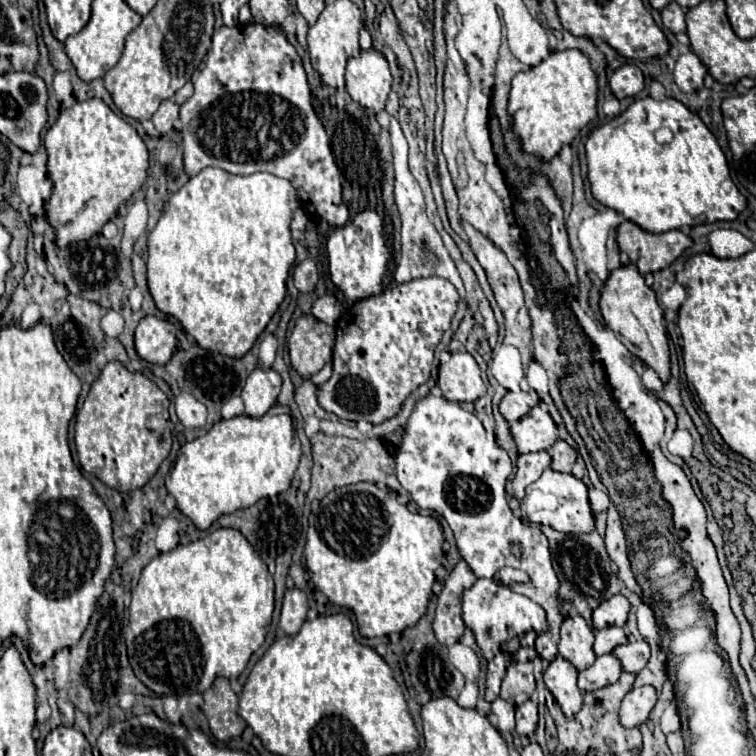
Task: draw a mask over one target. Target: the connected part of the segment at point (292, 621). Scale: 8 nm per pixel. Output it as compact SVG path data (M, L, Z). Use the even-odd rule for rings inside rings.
M287 588L285 598L283 598L283 608L281 608L281 618L279 626L285 634L295 634L299 632L301 624L307 618L307 596L299 588Z

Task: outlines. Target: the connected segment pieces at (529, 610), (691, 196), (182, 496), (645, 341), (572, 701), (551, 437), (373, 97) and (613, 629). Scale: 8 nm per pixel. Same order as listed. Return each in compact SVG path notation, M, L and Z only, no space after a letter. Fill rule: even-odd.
M501 568L495 574L495 580L487 580L487 578L479 578L471 590L467 590L463 594L463 622L467 628L473 630L477 646L481 648L481 652L485 654L485 658L489 660L489 654L495 656L499 654L499 646L511 638L521 638L527 632L535 632L537 636L541 636L543 632L547 632L549 624L547 624L547 614L545 610L531 602L527 596L517 594L511 590L513 582L527 582L527 574L523 570L515 570L515 568Z
M651 96L635 100L623 114L593 130L585 142L591 192L597 202L617 210L627 220L639 224L645 232L667 232L683 226L695 226L701 216L707 222L735 220L745 210L745 196L737 190L729 176L729 166L711 130L685 104L675 98L653 100ZM659 128L673 132L671 144L659 144L655 132Z
M275 404L261 418L251 418L251 416L241 414L241 416L229 418L229 420L219 420L207 430L205 436L195 438L181 446L181 450L177 454L177 462L167 478L167 490L169 490L169 494L175 496L177 508L181 510L181 514L185 514L189 520L193 520L193 524L199 530L207 530L211 526L211 522L217 520L221 514L229 514L239 508L247 508L261 498L281 494L289 488L291 478L293 478L299 458L301 458L301 442L293 430L291 416L285 412L289 412L287 406Z
M635 264L621 266L611 272L601 292L601 314L607 328L613 330L613 334L627 346L627 350L641 358L649 368L653 368L661 382L667 384L671 376L671 362L663 308L659 306L653 288L645 284L645 278L639 274Z
M557 654L557 658L547 666L545 686L551 690L551 694L567 716L573 716L581 710L583 694L577 688L577 670L563 656Z
M535 406L527 416L511 424L511 434L521 454L551 450L557 440L557 426L547 408Z
M361 52L359 58L351 58L347 64L347 92L373 116L385 110L385 102L391 90L391 72L387 60L375 52Z
M607 626L603 630L597 630L595 632L595 644L593 644L593 650L595 650L595 656L603 656L603 654L609 654L613 652L619 644L625 644L627 642L627 636L621 628L617 626Z

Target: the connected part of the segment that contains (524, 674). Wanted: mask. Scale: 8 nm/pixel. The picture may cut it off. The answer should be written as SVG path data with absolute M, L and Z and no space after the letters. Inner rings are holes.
M511 664L507 668L507 676L503 678L501 686L501 698L511 702L511 704L521 704L525 702L531 692L535 690L535 680L533 680L533 664Z

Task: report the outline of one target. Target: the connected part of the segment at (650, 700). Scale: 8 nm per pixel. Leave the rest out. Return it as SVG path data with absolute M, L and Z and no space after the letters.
M641 686L641 688L633 688L631 692L627 692L627 696L623 698L623 704L621 704L621 712L619 712L619 720L625 728L635 728L635 726L641 726L653 706L657 702L657 694L655 694L655 688L653 686Z

